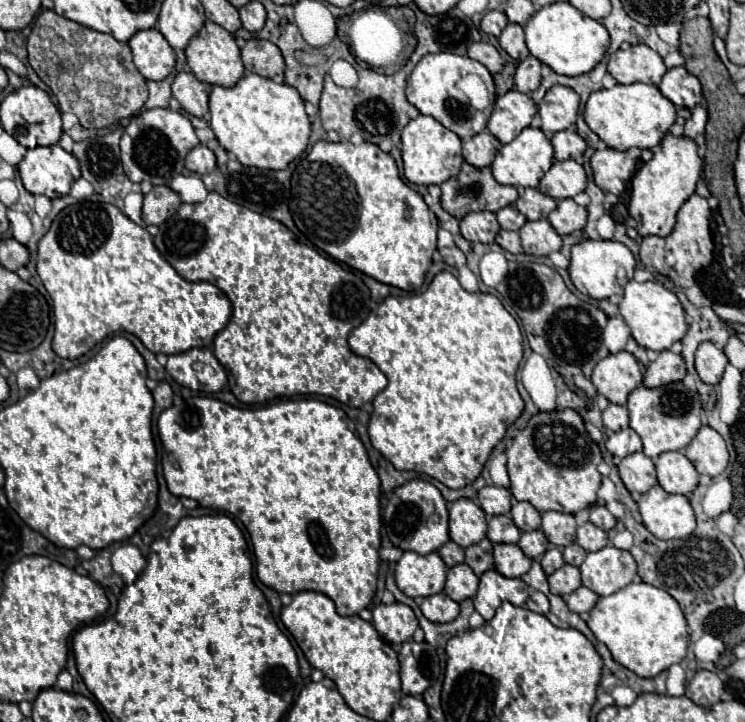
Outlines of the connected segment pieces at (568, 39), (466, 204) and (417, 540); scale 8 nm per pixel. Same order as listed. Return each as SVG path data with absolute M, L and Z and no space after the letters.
M563 1L541 7L525 25L525 39L535 59L551 67L555 73L567 77L589 73L605 57L609 47L607 29L599 21L579 13L571 3Z
M463 163L459 175L457 175L455 179L443 183L443 185L441 185L441 191L443 191L443 195L441 195L441 205L443 205L443 209L445 209L449 215L453 215L455 219L465 217L465 213L469 213L469 211L493 211L493 213L495 213L495 211L499 211L499 209L503 209L503 207L507 207L507 205L513 205L515 199L517 199L517 195L519 195L515 187L497 183L497 181L493 179L489 167L475 169L475 167L471 167L469 163Z
M425 479L407 481L405 485L397 487L391 493L387 507L383 511L383 527L389 541L401 551L415 551L419 555L433 553L449 541L447 503L431 481L425 481Z

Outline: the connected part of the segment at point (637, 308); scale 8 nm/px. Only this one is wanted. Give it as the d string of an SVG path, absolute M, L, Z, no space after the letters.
M629 281L625 285L625 295L619 303L619 313L629 325L633 339L645 349L653 351L669 349L675 341L681 341L683 335L687 333L683 305L679 303L677 295L667 291L659 281L645 281L645 283Z

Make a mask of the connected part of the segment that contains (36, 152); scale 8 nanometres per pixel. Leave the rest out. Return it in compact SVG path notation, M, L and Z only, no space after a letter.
M59 145L29 149L17 169L29 193L49 199L67 195L71 183L81 177L77 159Z

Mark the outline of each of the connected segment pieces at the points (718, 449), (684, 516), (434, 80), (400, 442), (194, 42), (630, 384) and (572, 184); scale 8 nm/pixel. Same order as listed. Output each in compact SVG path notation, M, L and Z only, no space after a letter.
M701 427L683 453L695 465L697 473L709 477L723 473L729 461L729 453L723 437L711 427Z
M661 485L651 487L637 499L643 525L663 541L689 537L695 531L695 513L685 495L671 495Z
M441 51L433 53L433 55L425 55L417 67L411 71L409 79L407 79L407 101L419 109L419 113L423 115L431 115L433 119L437 119L443 127L447 127L449 131L457 133L459 137L467 137L467 135L477 135L485 129L489 113L491 113L491 105L487 109L475 109L467 95L463 91L457 89L457 81L465 75L479 75L481 81L487 85L487 91L493 93L493 79L489 75L489 71L479 63L473 61L469 57L461 57L461 55L453 55L449 51Z
M441 271L439 275L435 275L435 279L431 281L431 285L427 287L427 291L419 293L419 295L411 295L411 297L387 297L375 311L369 313L369 317L351 331L349 335L349 347L355 355L371 359L381 373L387 377L389 385L373 399L373 413L369 419L369 437L373 447L393 463L395 469L399 471L417 471L423 475L429 475L437 481L441 481L443 485L451 487L451 489L459 489L465 487L469 483L473 483L479 473L483 471L483 465L491 453L491 449L503 439L507 427L511 423L515 423L515 419L523 413L523 399L517 391L515 385L515 373L517 367L523 359L523 335L519 331L517 321L507 313L507 309L501 305L501 301L495 295L487 295L487 293L469 293L465 291L459 281L449 273L449 271Z
M207 21L199 33L189 41L189 45L185 47L185 57L187 57L187 65L191 69L191 73L205 83L211 85L221 85L221 87L233 87L241 77L243 77L243 63L241 63L241 55L239 55L239 47L235 43L235 37L225 31L223 27Z
M619 351L595 365L591 381L597 393L605 395L611 403L625 405L629 393L641 385L643 375L639 371L639 361L631 353Z
M573 159L555 161L539 183L539 191L557 199L557 201L567 199L567 197L575 197L585 187L587 187L585 169Z

